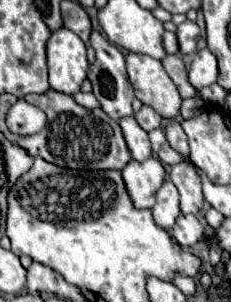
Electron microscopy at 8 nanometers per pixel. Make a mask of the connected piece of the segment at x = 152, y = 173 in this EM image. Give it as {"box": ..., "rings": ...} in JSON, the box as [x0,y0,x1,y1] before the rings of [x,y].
{"box":[121,157,165,209],"rings":[[[149,157],[145,161],[131,159],[121,171],[127,193],[137,209],[151,209],[155,205],[155,193],[165,179],[165,169],[159,159]]]}

